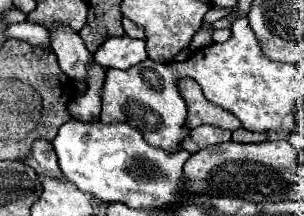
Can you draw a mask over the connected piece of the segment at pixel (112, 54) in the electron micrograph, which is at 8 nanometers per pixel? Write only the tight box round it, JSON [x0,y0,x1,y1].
[94,36,148,70]

